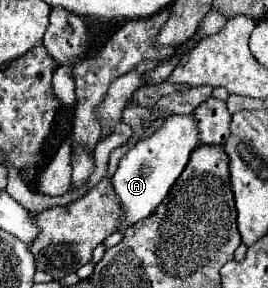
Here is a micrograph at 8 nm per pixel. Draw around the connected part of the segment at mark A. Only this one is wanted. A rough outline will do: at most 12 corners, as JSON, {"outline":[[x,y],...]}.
{"outline":[[171,115],[113,175],[119,227],[149,217],[199,145]]}

